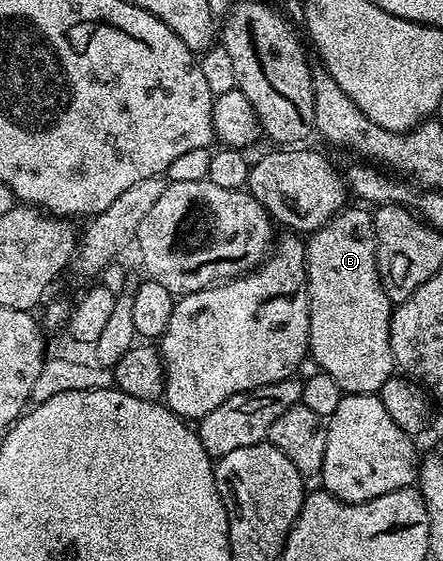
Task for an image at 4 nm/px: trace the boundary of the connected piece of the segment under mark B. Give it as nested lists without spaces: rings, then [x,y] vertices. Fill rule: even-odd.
[[[346,206],[330,223],[324,223],[318,231],[312,232],[305,243],[305,271],[307,272],[307,285],[309,286],[309,349],[308,354],[311,359],[317,362],[316,366],[322,371],[326,371],[340,385],[342,392],[350,395],[372,395],[380,392],[390,378],[395,375],[395,364],[391,353],[391,341],[389,340],[389,326],[393,316],[394,304],[391,302],[389,294],[381,284],[379,269],[377,268],[377,238],[373,232],[372,214],[364,206]]]

